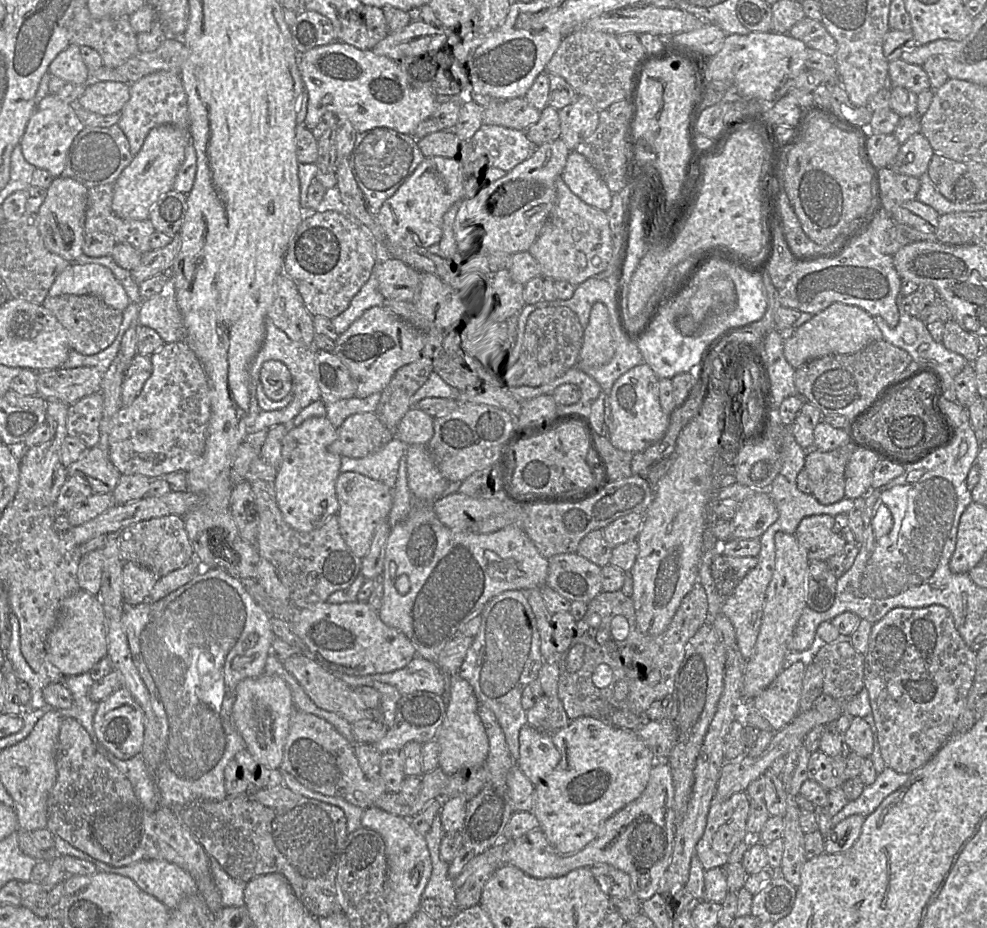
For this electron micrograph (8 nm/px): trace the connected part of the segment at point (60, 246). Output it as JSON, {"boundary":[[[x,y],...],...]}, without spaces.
{"boundary":[[[69,177],[54,178],[45,191],[38,214],[38,229],[49,251],[73,262],[82,253],[88,189]]]}

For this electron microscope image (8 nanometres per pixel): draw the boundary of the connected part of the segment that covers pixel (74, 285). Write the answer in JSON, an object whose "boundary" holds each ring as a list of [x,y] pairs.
{"boundary":[[[71,263],[54,280],[48,296],[94,295],[108,306],[123,312],[130,304],[124,287],[105,266]]]}

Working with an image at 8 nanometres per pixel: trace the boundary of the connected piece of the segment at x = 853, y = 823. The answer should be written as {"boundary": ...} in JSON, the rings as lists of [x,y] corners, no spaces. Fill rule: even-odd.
{"boundary":[[[854,814],[831,828],[824,838],[825,853],[837,854],[850,849],[861,834],[864,819],[864,816]]]}

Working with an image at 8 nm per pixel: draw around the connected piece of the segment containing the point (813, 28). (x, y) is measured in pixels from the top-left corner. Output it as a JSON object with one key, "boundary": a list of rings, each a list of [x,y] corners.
{"boundary":[[[805,16],[790,29],[788,34],[802,41],[808,48],[818,50],[824,54],[834,56],[837,51],[835,39],[829,34],[821,21]]]}

